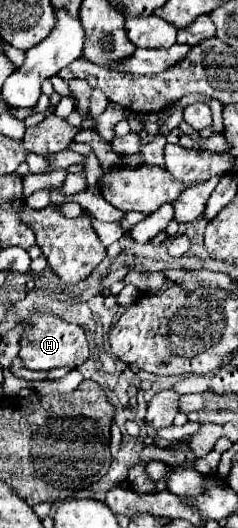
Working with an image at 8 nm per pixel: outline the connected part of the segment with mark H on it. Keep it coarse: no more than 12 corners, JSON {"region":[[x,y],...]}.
{"region":[[33,312],[19,358],[29,370],[91,356],[81,326]]}

